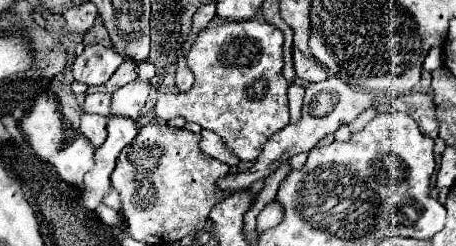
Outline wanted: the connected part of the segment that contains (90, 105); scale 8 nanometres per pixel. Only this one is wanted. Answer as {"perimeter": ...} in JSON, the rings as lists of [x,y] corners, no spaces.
{"perimeter":[[[87,94],[83,100],[83,112],[109,116],[111,114],[111,94]]]}

